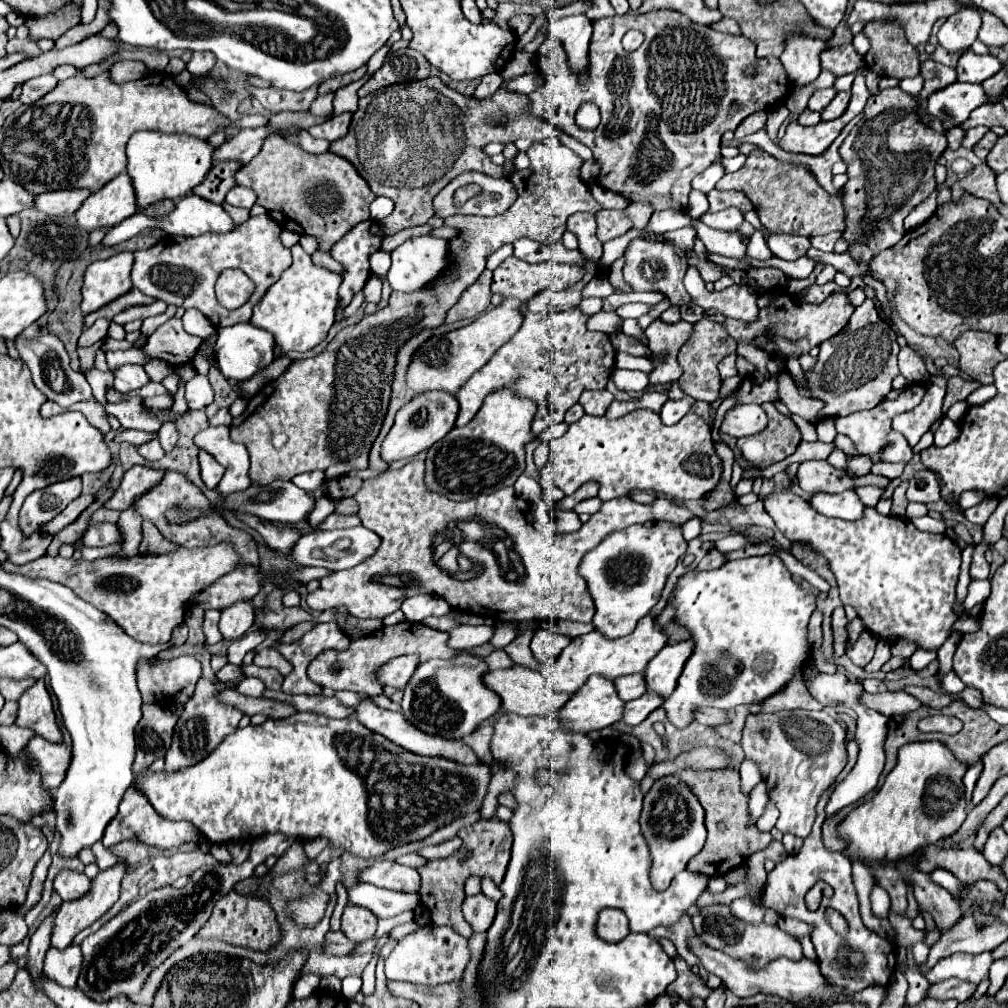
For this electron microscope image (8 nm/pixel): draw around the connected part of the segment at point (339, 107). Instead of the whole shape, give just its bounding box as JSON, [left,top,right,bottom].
[333,76,369,114]

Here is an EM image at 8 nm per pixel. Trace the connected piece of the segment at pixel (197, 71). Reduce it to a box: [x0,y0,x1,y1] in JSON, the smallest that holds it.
[187,52,217,76]

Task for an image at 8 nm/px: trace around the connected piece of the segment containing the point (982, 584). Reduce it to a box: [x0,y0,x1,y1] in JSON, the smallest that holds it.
[961,580,991,620]

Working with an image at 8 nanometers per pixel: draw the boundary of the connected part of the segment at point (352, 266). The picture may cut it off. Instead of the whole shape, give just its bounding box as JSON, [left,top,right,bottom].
[331,220,383,310]

